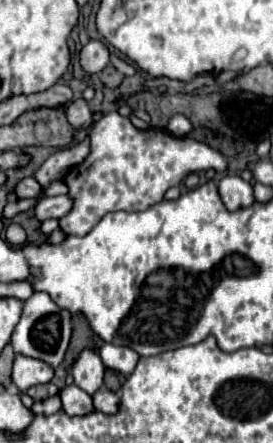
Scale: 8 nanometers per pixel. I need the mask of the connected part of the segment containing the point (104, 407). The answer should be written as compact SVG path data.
M101 387L95 395L93 395L93 405L97 411L101 413L107 413L107 415L115 415L119 411L119 403L121 403L121 397L105 387Z

